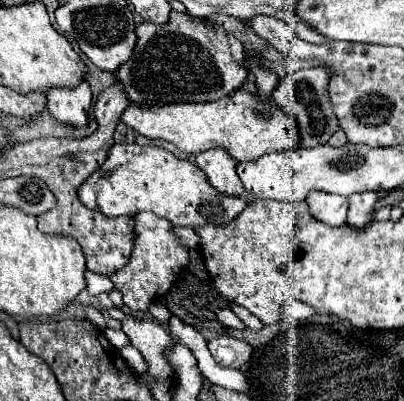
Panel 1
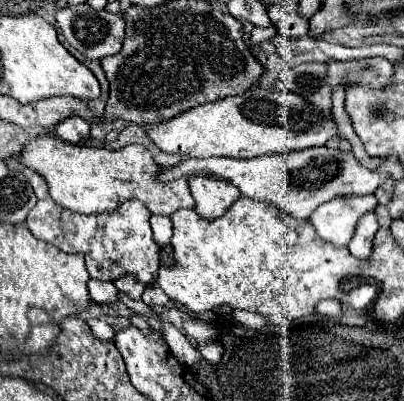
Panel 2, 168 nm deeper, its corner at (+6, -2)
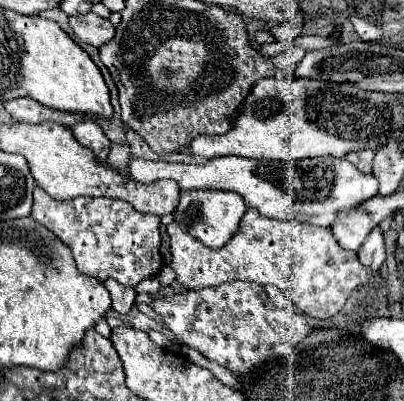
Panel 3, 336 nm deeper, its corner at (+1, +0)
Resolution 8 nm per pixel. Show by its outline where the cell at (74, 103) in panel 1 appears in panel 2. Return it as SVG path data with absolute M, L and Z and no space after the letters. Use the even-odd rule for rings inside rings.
M71 115L55 127L55 135L67 143L79 143L81 139L89 137L89 123L85 123L81 115Z

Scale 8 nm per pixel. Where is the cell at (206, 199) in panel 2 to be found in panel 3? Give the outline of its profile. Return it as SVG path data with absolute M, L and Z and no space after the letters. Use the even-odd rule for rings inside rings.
M200 189L200 191L186 191L180 195L180 203L178 209L174 211L174 217L176 223L182 229L186 229L186 233L190 233L194 239L198 239L202 245L210 249L220 249L234 237L244 213L246 205L242 203L242 197L238 197L238 193L226 193L226 191L214 193Z

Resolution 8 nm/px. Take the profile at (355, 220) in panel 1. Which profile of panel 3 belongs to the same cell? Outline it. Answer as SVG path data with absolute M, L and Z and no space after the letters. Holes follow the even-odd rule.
M376 227L368 235L366 243L358 251L358 259L360 259L362 265L366 265L366 267L370 267L374 271L378 271L382 267L382 263L386 259L386 249L384 249L384 237L382 237L380 227Z

